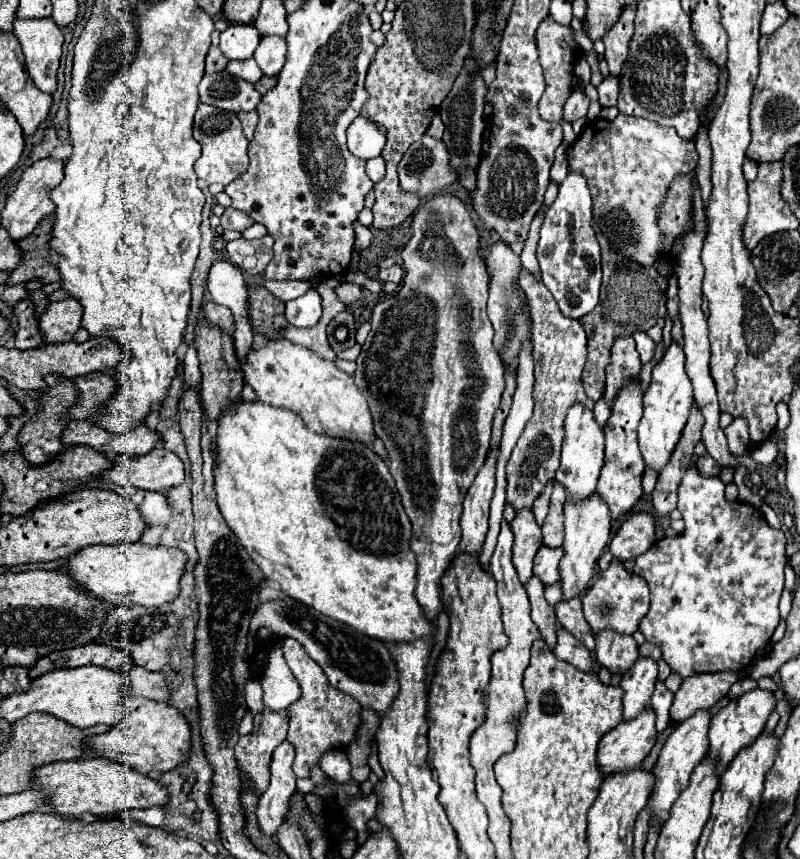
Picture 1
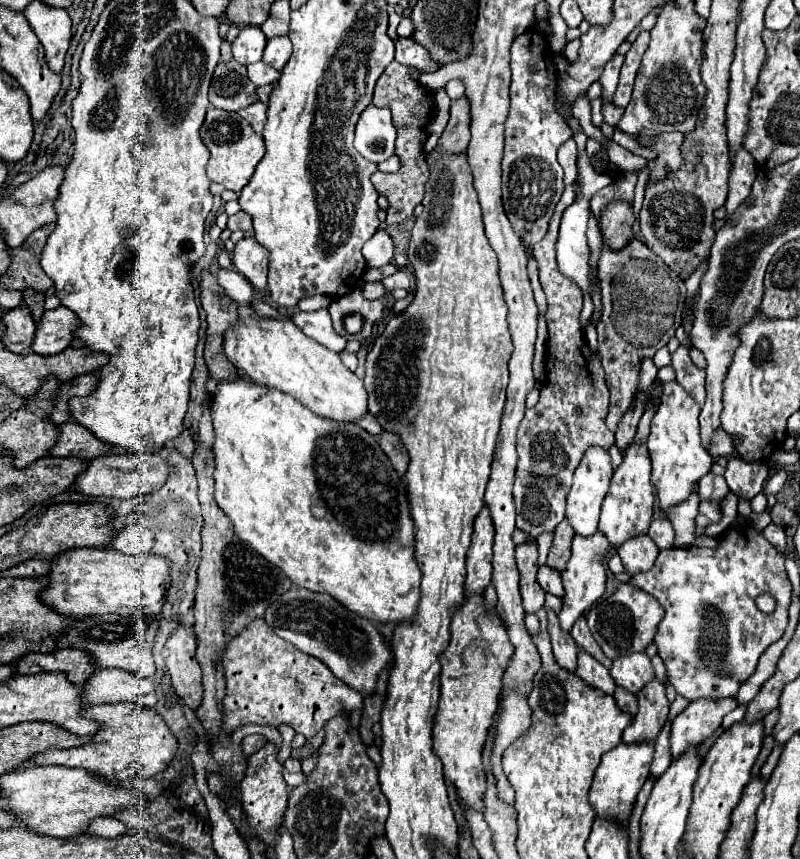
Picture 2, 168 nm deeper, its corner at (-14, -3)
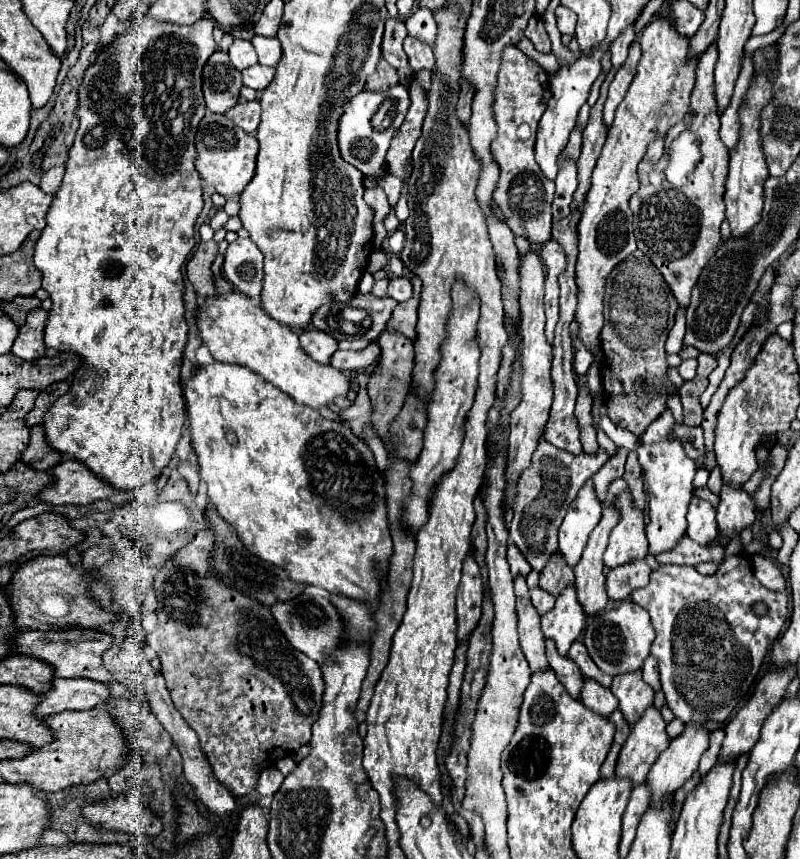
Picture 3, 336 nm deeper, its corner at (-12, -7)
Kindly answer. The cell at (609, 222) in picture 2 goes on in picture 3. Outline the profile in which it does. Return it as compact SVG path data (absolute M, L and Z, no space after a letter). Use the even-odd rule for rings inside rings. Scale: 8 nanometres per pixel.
M665 18L651 20L645 30L639 36L641 46L641 60L637 64L637 74L623 98L623 102L617 106L615 122L607 134L607 142L603 146L603 152L597 160L597 166L593 168L591 176L591 188L585 198L585 210L579 220L579 254L577 254L577 266L575 266L575 282L577 282L577 310L575 310L575 322L579 324L577 336L583 342L583 346L593 352L595 356L601 354L601 328L603 328L603 294L605 294L605 280L609 272L625 260L633 250L637 250L635 234L633 234L633 212L629 208L629 198L633 192L637 192L639 180L637 180L637 164L643 160L645 150L649 142L655 138L665 138L667 130L679 122L689 112L689 94L695 84L695 66L685 66L685 46L689 44L689 38L681 38Z

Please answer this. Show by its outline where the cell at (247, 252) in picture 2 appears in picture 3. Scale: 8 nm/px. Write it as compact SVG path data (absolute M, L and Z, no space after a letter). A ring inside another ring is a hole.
M237 238L229 244L223 262L223 276L233 284L235 290L245 296L259 300L261 282L263 282L263 254L249 240Z

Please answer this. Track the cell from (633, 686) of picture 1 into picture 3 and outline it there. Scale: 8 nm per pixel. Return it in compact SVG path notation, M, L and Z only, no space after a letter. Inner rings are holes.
M657 708L645 710L637 726L633 726L625 746L619 752L615 776L629 778L633 786L643 784L649 768L655 764L657 756L669 746L669 736L665 732L665 722Z

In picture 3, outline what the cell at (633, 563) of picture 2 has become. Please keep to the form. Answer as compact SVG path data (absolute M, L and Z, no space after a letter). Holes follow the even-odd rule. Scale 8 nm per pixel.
M645 560L631 562L629 566L619 566L617 570L611 570L605 582L609 600L615 600L615 602L627 600L633 590L649 584L649 574L651 574L651 568L647 566Z

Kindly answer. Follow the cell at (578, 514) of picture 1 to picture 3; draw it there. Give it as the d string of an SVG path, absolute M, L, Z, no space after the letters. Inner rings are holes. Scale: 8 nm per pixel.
M571 586L569 590L563 590L561 598L557 598L555 608L541 618L541 632L547 640L555 642L561 656L567 656L571 644L581 636L583 628L585 614Z

